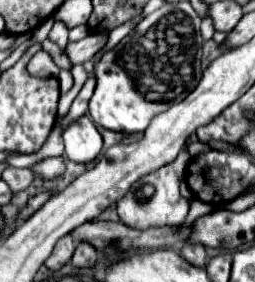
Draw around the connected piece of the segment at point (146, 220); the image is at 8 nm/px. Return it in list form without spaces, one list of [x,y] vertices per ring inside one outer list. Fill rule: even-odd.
[[[182,150],[178,158],[154,172],[150,176],[142,176],[142,180],[136,180],[134,186],[128,190],[128,194],[118,202],[118,216],[120,220],[136,230],[146,230],[146,228],[160,228],[160,226],[180,226],[184,224],[190,202],[180,196],[180,174],[186,172],[186,164],[190,162],[190,154]]]

